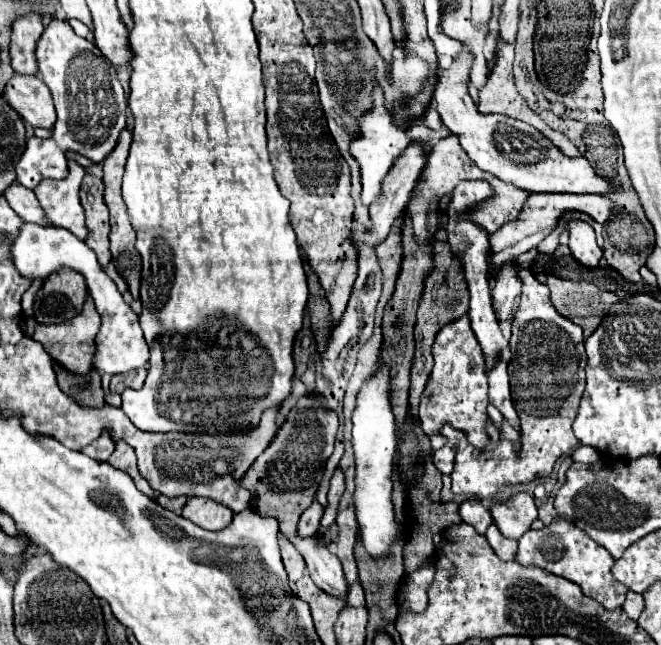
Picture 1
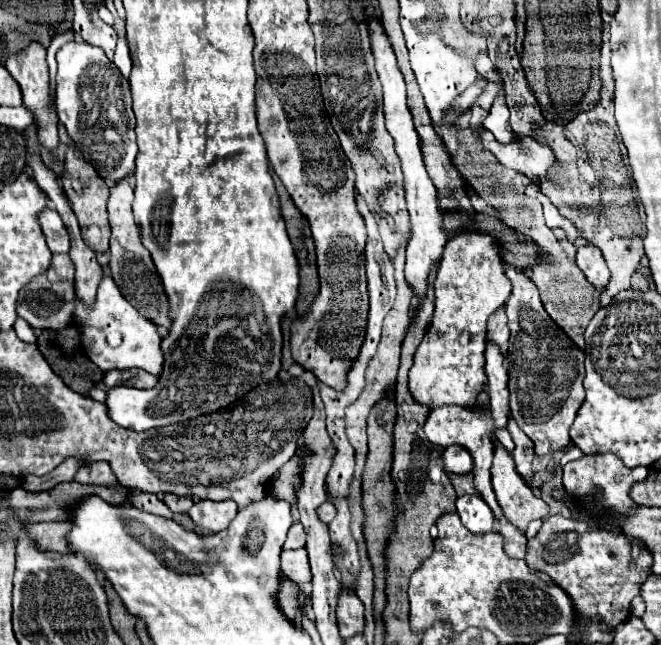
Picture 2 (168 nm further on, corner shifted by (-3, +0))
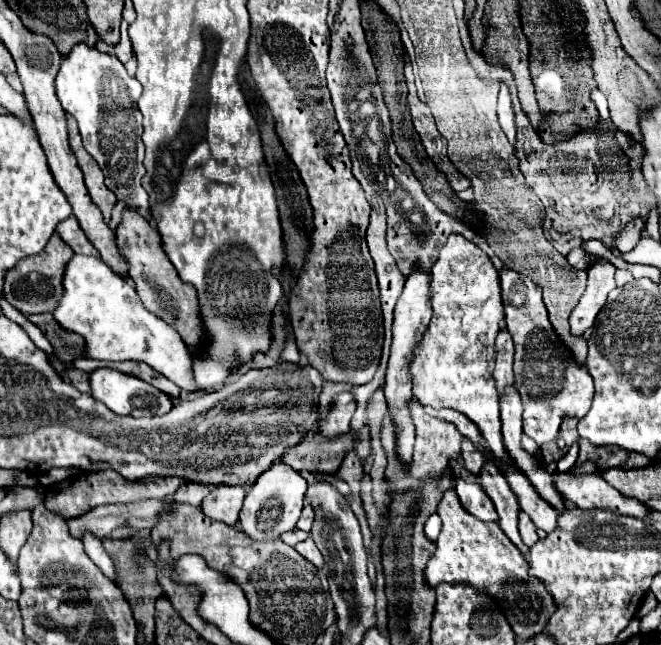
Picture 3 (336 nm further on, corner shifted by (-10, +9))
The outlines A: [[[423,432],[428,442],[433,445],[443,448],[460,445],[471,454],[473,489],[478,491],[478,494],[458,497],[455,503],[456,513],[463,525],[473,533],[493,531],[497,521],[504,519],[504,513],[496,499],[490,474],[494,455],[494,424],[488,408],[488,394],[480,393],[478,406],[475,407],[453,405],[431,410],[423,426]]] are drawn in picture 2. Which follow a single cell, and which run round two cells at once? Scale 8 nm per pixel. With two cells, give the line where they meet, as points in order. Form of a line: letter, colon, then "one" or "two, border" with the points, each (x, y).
A: two, border (479, 493), (488, 507), (496, 521)

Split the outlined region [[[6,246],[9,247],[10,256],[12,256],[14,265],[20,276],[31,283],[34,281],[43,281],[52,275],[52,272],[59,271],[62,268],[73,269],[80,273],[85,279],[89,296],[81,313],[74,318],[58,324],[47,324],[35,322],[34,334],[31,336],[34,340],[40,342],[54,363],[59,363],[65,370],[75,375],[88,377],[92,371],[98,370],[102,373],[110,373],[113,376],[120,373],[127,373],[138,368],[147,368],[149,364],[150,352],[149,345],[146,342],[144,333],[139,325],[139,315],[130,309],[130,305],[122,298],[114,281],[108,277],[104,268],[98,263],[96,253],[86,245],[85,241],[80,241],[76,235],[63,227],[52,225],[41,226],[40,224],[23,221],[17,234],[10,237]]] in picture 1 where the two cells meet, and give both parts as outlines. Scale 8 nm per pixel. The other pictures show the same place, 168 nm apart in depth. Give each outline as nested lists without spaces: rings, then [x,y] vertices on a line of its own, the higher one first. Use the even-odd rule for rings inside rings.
[[[23,221],[17,234],[10,237],[6,246],[9,247],[14,265],[20,276],[31,283],[43,281],[52,275],[52,272],[62,268],[73,269],[85,279],[89,296],[92,297],[95,307],[101,317],[101,328],[96,336],[97,352],[93,358],[95,370],[110,373],[113,376],[127,373],[138,368],[147,368],[150,352],[144,333],[139,325],[139,315],[130,309],[130,305],[122,298],[114,281],[108,277],[104,268],[98,263],[96,253],[80,241],[76,235],[63,227]]]
[[[88,296],[81,313],[74,318],[58,324],[35,322],[34,340],[40,342],[54,363],[59,363],[65,370],[75,375],[88,377],[95,371],[93,358],[97,352],[96,336],[100,332],[101,317],[92,297]]]

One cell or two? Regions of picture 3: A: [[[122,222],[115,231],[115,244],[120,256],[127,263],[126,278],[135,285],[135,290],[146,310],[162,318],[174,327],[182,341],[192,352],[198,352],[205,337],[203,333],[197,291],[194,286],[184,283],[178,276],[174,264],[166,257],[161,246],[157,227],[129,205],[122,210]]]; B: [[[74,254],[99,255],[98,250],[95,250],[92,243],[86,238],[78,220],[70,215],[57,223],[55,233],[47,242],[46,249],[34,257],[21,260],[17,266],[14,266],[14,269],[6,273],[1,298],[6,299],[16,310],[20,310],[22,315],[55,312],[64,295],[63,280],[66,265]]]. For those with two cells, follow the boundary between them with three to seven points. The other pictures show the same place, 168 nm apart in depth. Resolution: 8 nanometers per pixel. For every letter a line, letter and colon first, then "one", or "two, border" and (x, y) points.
A: one
B: two, border (54, 233), (65, 243), (75, 253)

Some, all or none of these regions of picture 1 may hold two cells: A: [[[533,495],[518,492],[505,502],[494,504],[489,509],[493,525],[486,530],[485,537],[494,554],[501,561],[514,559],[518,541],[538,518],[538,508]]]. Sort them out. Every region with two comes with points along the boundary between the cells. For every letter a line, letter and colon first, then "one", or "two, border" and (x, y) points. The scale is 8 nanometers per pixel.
A: two, border (493, 524), (506, 537), (513, 538), (517, 542)

